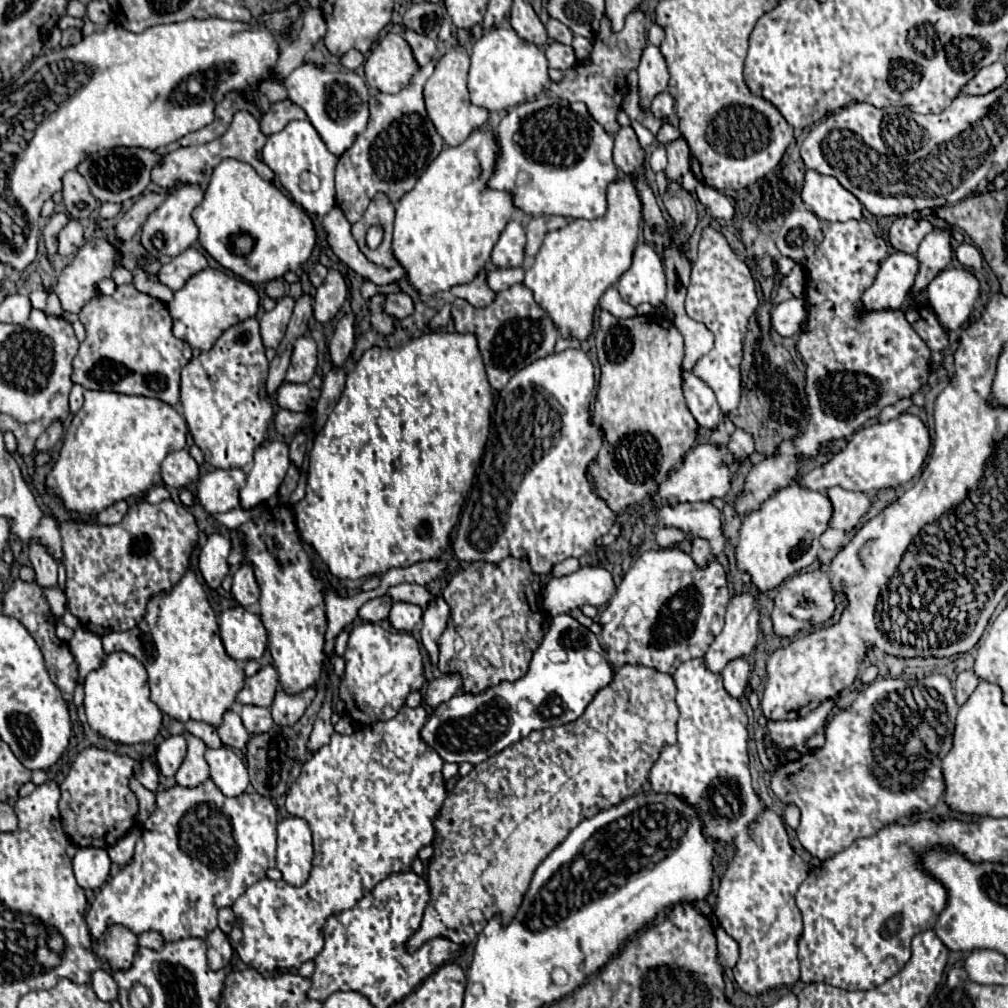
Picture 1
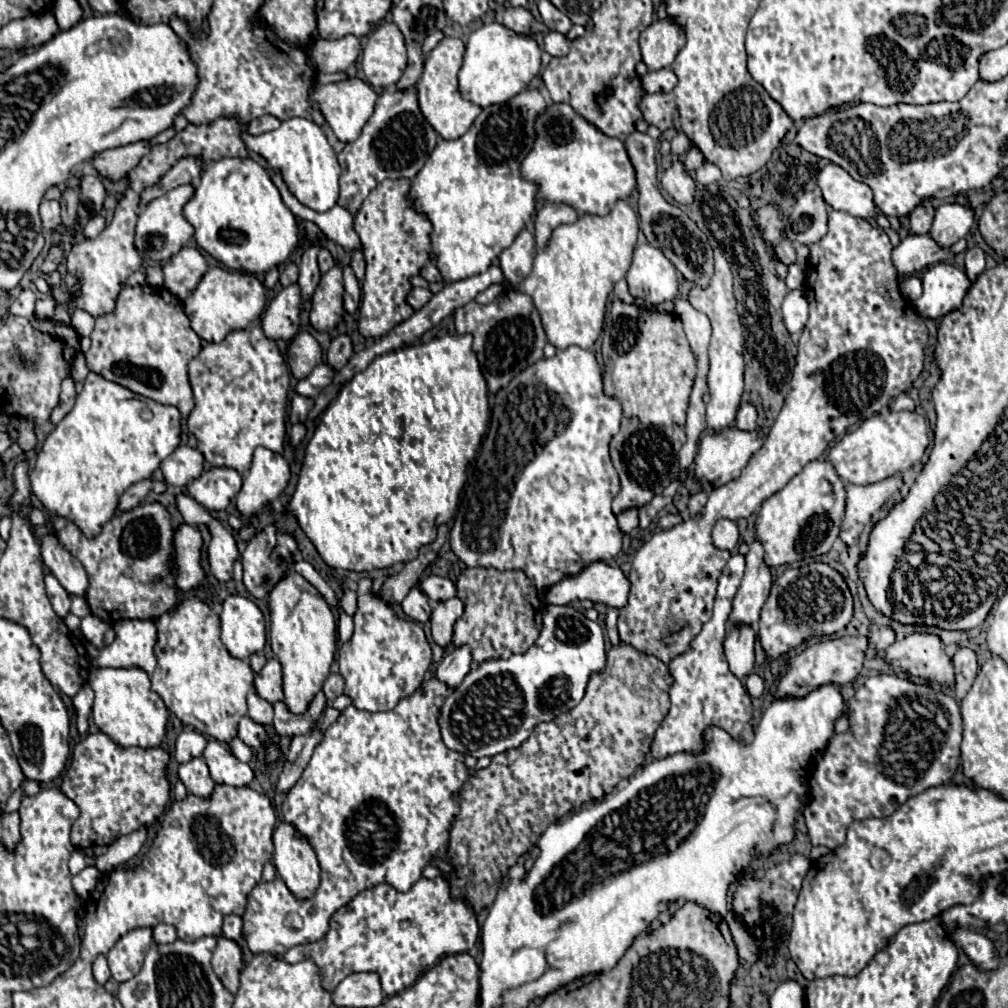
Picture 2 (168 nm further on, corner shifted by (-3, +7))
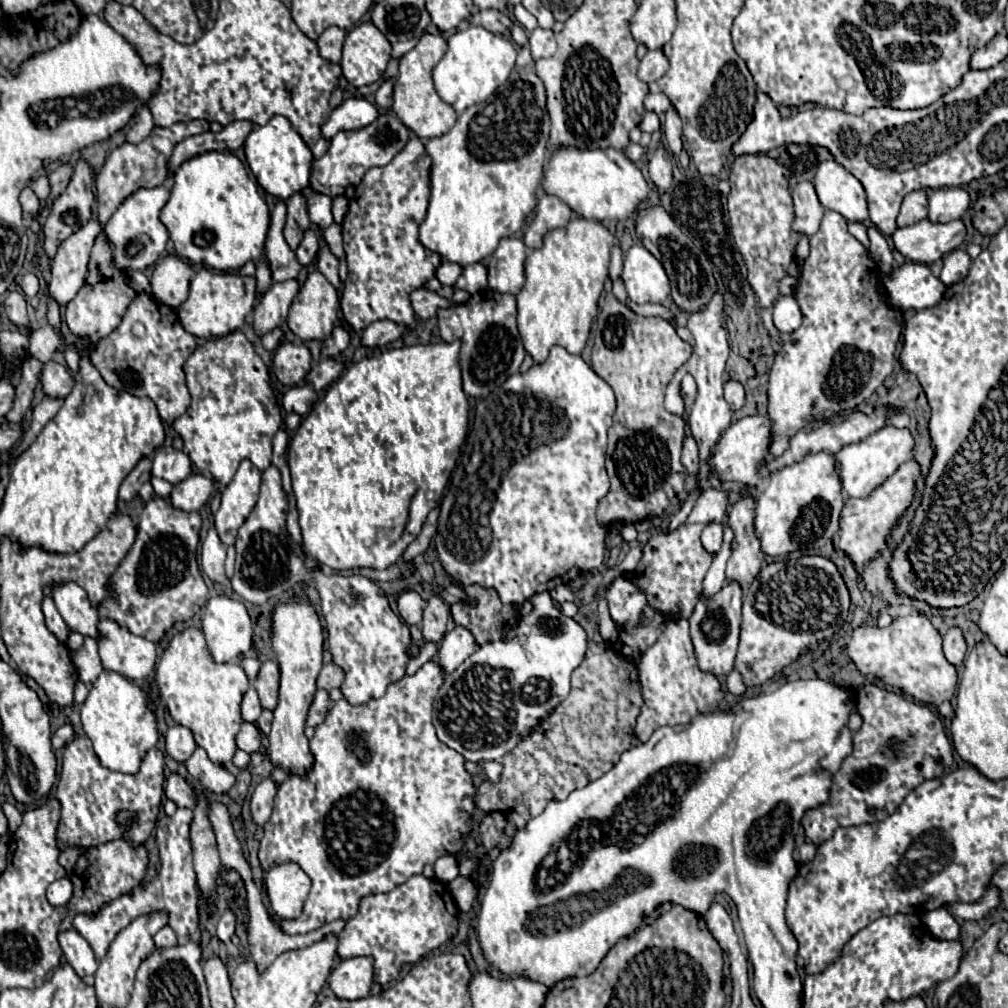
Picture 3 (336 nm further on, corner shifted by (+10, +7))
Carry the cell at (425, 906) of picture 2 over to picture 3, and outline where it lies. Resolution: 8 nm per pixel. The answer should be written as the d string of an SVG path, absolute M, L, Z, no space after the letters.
M417 874L405 884L387 894L367 896L359 902L359 912L345 922L345 928L337 934L337 956L349 960L355 956L373 958L375 982L381 986L393 984L405 964L415 964L459 932L459 910L447 892L447 904L437 892L443 888L439 882Z

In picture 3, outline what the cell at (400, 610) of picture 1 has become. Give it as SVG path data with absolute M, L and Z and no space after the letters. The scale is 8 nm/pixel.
M413 590L403 592L403 594L397 598L397 608L399 608L401 618L403 618L409 626L421 622L423 600L421 600L421 596L419 596L417 592L413 592Z

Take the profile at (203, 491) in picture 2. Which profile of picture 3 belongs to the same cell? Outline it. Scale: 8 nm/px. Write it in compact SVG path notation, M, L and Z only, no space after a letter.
M191 474L173 486L171 504L185 512L197 512L215 492L215 482L205 474Z

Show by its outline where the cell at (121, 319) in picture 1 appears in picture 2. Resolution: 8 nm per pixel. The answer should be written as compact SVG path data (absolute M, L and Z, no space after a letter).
M126 286L116 302L116 310L108 316L96 318L96 326L90 334L92 346L86 354L86 364L92 372L98 372L110 382L116 382L150 400L176 406L186 418L194 408L194 396L188 380L188 362L198 356L202 340L190 328L190 318L184 314L182 302L172 296L164 286Z

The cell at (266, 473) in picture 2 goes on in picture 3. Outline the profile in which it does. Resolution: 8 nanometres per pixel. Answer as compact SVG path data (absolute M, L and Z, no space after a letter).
M243 460L235 478L221 490L221 508L215 514L215 528L225 544L235 542L237 530L257 504L261 476L263 474L249 460Z

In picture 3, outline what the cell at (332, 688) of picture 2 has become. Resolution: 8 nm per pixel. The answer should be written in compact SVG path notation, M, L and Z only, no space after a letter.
M333 662L325 664L319 678L317 678L317 688L323 688L323 690L333 690L333 688L339 688L343 682L343 670L339 666L335 666Z

